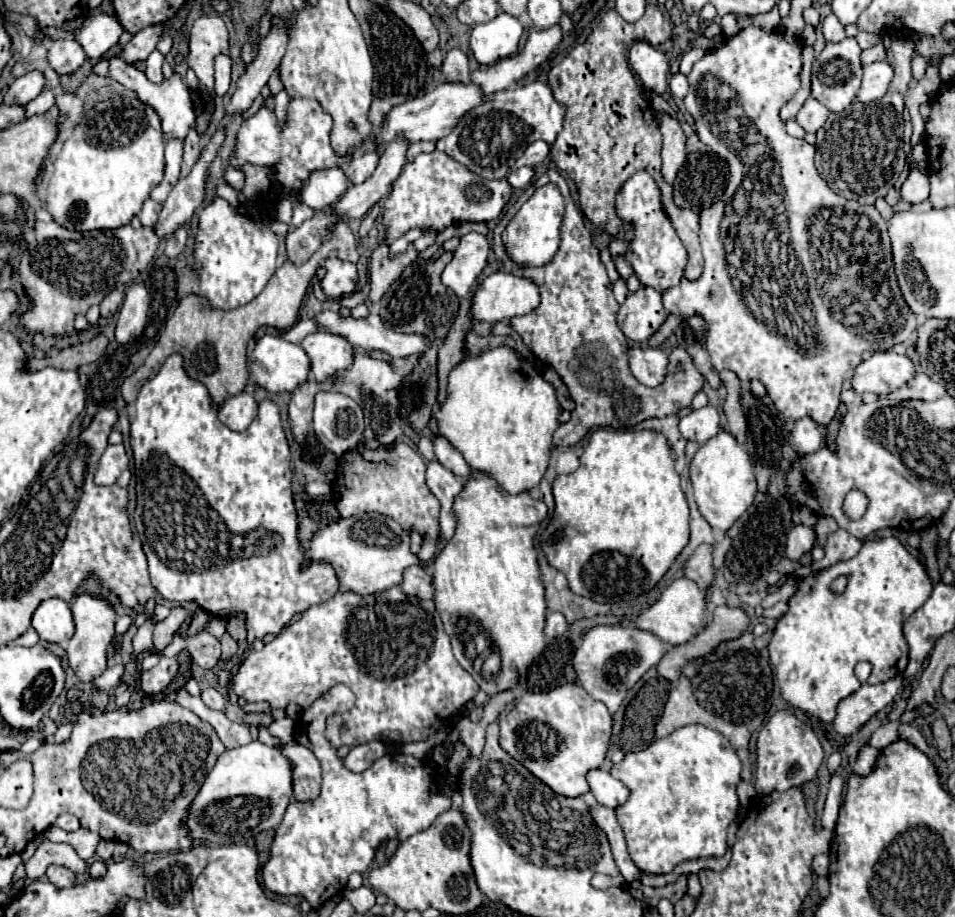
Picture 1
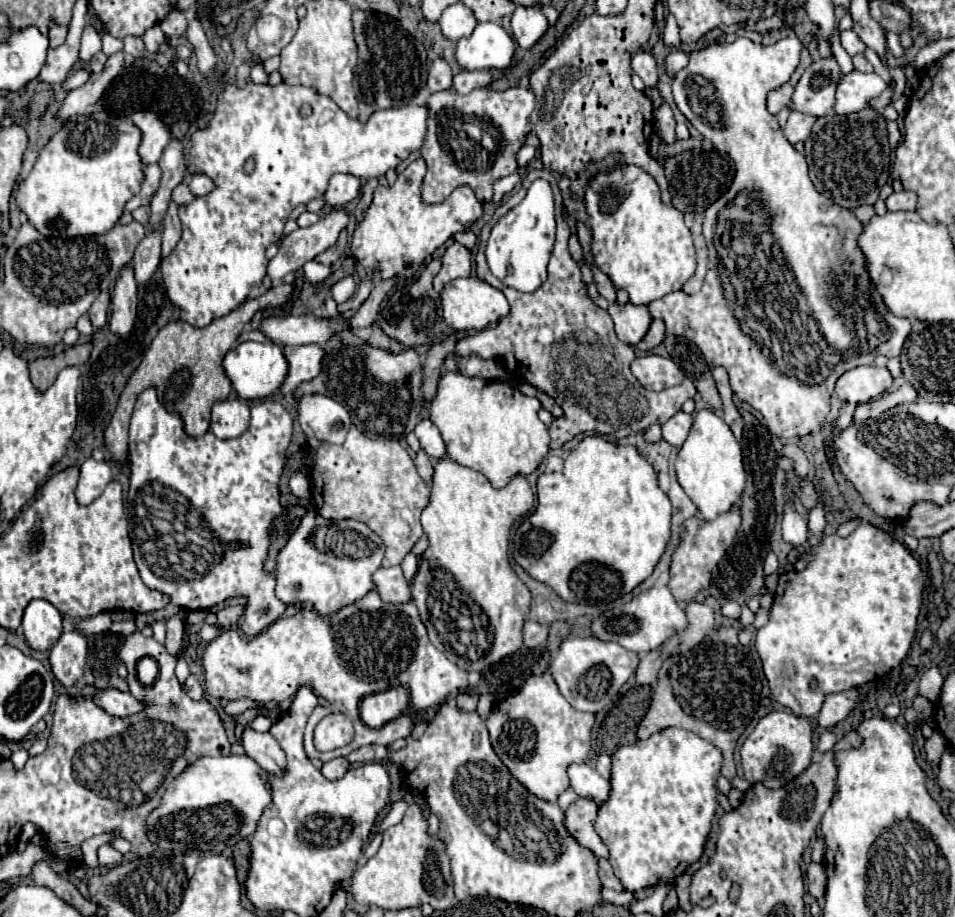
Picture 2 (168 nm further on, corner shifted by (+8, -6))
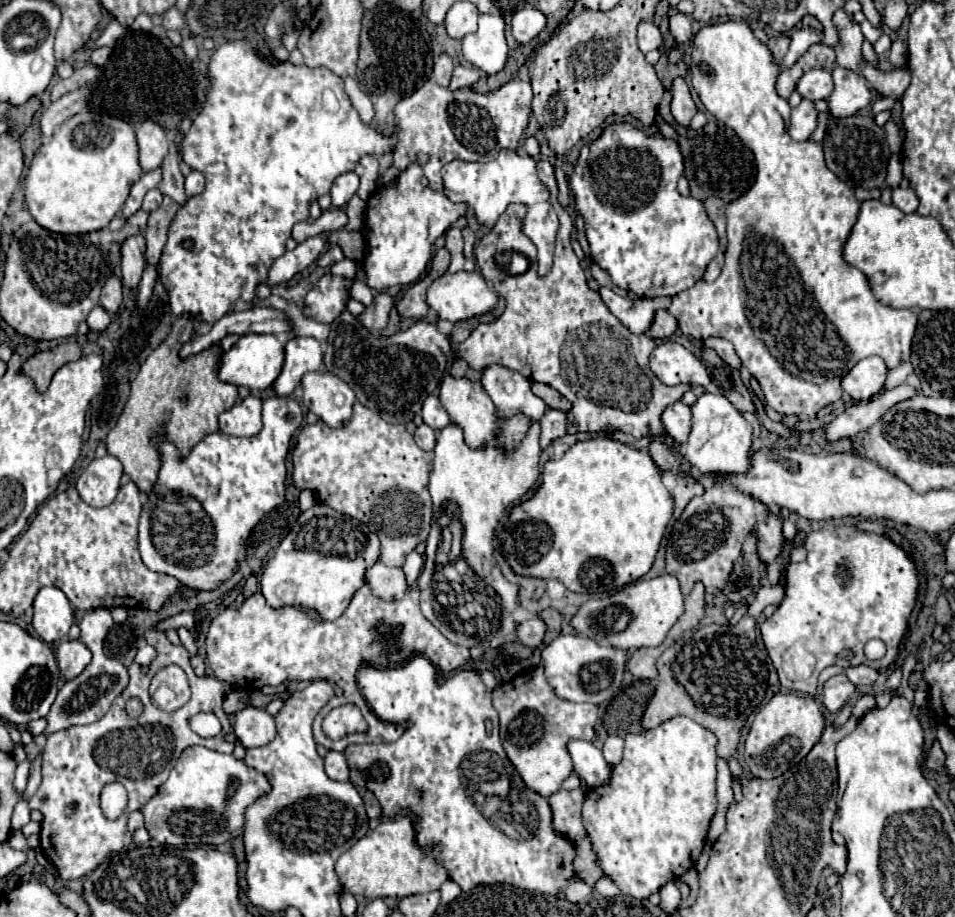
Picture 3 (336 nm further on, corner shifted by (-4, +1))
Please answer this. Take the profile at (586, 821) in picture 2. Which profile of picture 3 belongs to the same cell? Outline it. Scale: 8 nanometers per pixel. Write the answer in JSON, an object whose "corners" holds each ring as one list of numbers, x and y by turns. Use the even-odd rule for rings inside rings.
{"corners":[[561,789,559,793,549,797,555,831,571,841,587,837,583,817,581,817,581,807,585,803,585,797,587,795,583,789,573,789,573,791]]}

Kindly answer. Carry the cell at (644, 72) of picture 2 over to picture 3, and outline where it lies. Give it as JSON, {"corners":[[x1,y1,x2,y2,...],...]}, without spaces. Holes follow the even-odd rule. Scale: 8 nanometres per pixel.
{"corners":[[641,23,637,33,639,33,639,49,643,53,655,51,663,45,663,37,661,37,657,25,653,25,653,23]]}

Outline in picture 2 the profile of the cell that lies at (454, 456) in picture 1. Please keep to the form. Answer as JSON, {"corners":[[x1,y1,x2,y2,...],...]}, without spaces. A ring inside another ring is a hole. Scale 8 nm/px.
{"corners":[[423,418,423,420,417,422,417,426,415,426,415,436,419,438,421,448,423,448,433,460,439,460,439,458,445,456,443,438,441,438,437,426,435,426,429,418]]}

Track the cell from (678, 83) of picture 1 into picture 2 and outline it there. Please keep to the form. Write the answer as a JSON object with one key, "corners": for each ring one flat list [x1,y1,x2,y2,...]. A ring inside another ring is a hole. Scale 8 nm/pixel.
{"corners":[[683,50,669,52,669,56,667,56,667,72,671,76,675,76,683,66,687,66,687,60,689,60,689,56]]}

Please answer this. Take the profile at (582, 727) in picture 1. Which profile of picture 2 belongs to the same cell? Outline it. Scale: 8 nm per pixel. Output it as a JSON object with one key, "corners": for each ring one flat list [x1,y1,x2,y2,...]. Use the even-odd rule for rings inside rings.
{"corners":[[549,672,529,676,523,688,493,706,485,724,491,734,491,744,509,772,537,798,555,802,569,786,567,766,585,762,591,750,593,714,575,710,557,690]]}

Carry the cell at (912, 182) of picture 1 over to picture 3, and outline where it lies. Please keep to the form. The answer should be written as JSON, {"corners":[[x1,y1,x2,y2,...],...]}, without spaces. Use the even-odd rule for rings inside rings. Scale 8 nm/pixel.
{"corners":[[909,187,909,189,893,189,893,205,899,207,903,213,913,213,917,211,919,207,919,197,915,195,915,191]]}

